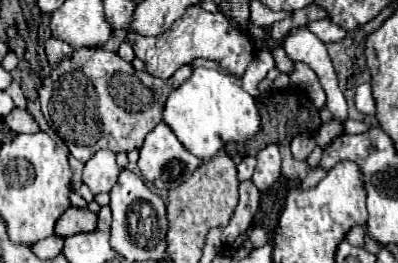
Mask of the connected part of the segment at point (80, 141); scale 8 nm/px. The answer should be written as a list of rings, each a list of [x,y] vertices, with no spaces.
[[[79,48],[73,52],[71,60],[63,60],[51,70],[49,78],[45,78],[39,90],[39,102],[49,126],[67,144],[69,152],[85,164],[101,148],[115,154],[139,150],[147,132],[161,122],[169,94],[179,88],[191,72],[191,64],[185,64],[163,82],[147,72],[137,72],[113,52],[103,48]]]

